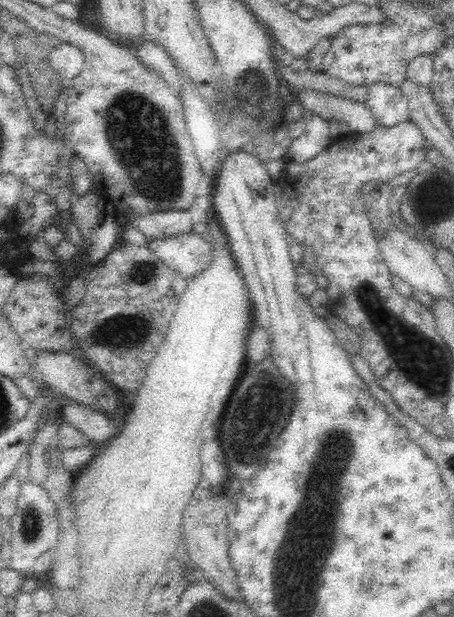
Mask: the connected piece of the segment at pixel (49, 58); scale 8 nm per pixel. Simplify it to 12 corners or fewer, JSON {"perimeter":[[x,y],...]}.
{"perimeter":[[72,44],[46,49],[46,61],[62,80],[74,80],[85,67]]}

